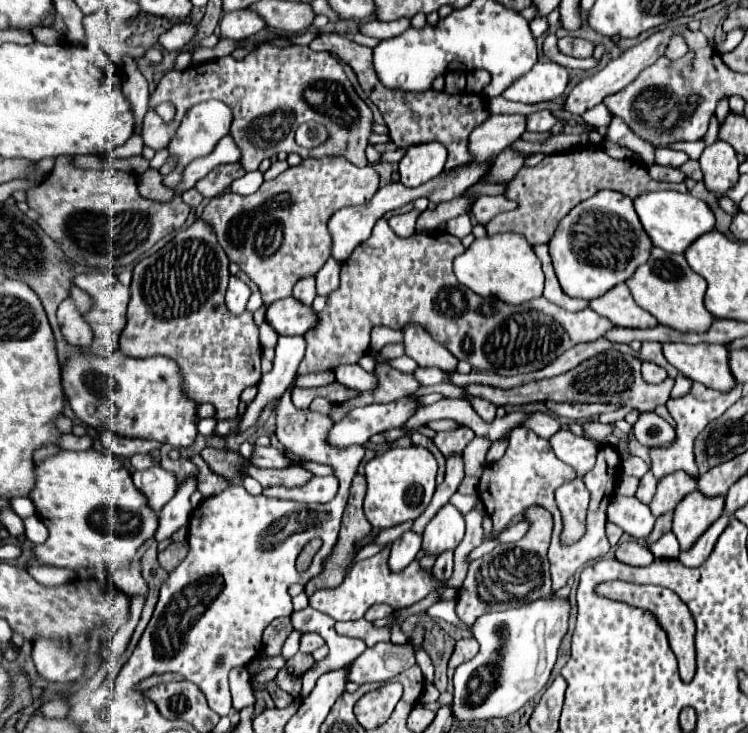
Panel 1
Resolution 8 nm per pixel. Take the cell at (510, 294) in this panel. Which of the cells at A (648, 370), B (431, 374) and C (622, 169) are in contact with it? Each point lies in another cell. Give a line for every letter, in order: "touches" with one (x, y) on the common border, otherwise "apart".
A: apart
B: apart
C: touches (514, 233)

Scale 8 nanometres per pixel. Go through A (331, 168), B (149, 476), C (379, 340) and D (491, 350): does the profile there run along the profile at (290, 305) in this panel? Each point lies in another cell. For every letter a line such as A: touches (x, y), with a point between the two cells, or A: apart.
A: touches (279, 299)
B: apart
C: apart
D: touches (315, 325)

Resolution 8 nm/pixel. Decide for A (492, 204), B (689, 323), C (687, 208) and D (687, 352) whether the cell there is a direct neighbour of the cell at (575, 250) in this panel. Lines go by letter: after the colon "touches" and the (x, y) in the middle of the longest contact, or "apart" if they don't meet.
A: apart
B: touches (639, 265)
C: touches (641, 223)
D: apart

